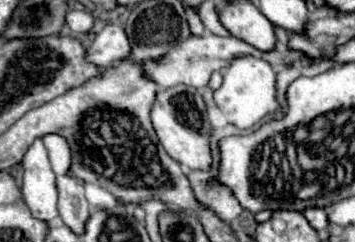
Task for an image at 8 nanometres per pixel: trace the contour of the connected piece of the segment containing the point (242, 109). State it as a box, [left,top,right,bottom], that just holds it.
[214,56,278,128]

